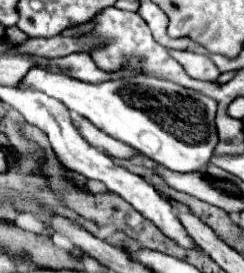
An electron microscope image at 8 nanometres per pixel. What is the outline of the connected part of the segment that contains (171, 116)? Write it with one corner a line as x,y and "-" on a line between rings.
32,68
20,82
20,88
44,92
62,102
70,112
88,118
104,134
130,144
154,162
160,162
168,170
196,172
202,170
218,142
214,116
216,102
204,94
186,90
174,82
158,80
152,76
134,76
108,80
102,84
88,84
68,74
48,72
44,68

